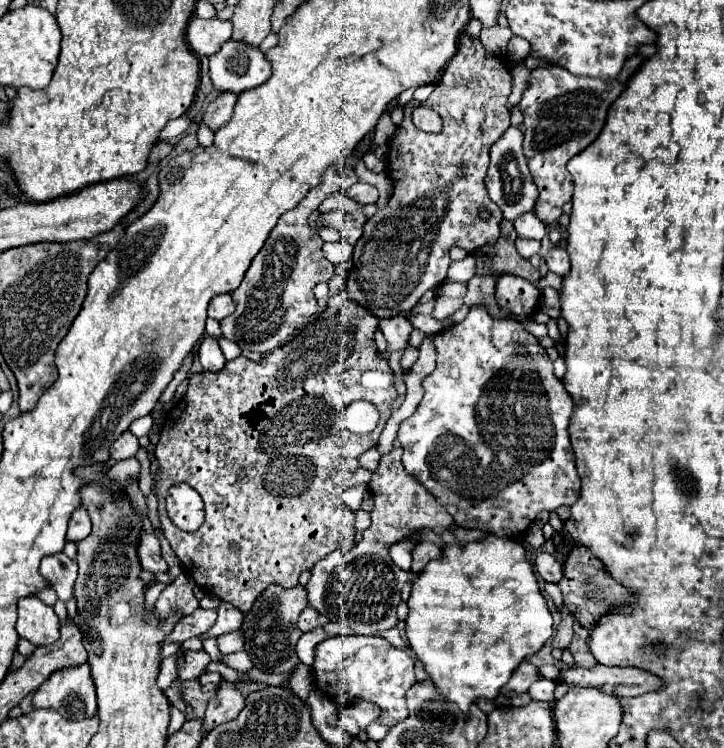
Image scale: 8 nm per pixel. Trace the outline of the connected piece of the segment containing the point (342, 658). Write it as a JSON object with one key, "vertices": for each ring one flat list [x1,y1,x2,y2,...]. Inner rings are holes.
{"vertices":[[331,637,317,645,315,649,315,685,333,701,351,701,365,699,381,709,379,723,391,729,395,721,407,717,405,695,415,685,413,659,405,649,395,649,381,637]]}

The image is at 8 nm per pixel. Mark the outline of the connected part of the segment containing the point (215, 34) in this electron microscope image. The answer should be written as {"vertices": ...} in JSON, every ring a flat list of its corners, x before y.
{"vertices":[[193,17,185,31,185,41,197,57,211,57,221,43,231,39,231,21]]}

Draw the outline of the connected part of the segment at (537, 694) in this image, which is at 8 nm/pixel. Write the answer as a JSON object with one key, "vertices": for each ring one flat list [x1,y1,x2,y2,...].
{"vertices":[[537,679,531,689,529,695,533,701,551,701,553,699,553,691,557,687,557,681,549,681,549,679]]}

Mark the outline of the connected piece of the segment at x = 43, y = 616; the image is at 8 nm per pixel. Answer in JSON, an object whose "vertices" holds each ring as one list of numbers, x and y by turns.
{"vertices":[[25,597,19,601,17,633,21,639,33,645,51,645,59,639,61,621,51,607,41,603,37,597]]}

